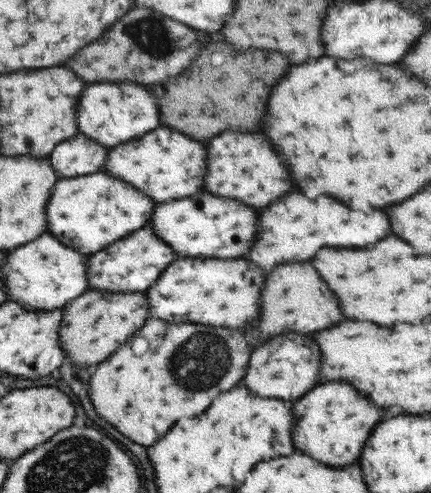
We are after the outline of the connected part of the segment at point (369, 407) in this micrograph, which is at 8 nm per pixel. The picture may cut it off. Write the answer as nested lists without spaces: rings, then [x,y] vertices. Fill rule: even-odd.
[[[348,382],[322,383],[299,398],[295,406],[297,426],[293,440],[295,452],[314,456],[331,468],[345,468],[354,464],[362,454],[362,446],[370,438],[374,426],[384,416],[384,408],[376,406]]]

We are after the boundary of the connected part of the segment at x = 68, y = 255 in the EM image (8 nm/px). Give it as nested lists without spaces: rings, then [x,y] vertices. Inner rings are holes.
[[[42,234],[38,240],[20,245],[20,248],[6,250],[6,264],[2,264],[2,274],[6,276],[6,292],[12,300],[20,302],[26,309],[54,310],[82,296],[90,284],[86,278],[88,256],[66,248],[64,243],[52,234]]]

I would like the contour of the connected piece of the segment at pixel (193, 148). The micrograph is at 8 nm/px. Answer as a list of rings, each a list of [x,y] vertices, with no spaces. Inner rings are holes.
[[[161,126],[127,143],[110,148],[108,160],[104,162],[101,170],[134,184],[140,192],[146,192],[150,199],[156,202],[180,200],[204,190],[204,176],[208,170],[208,150],[204,142],[192,139],[170,127]]]

